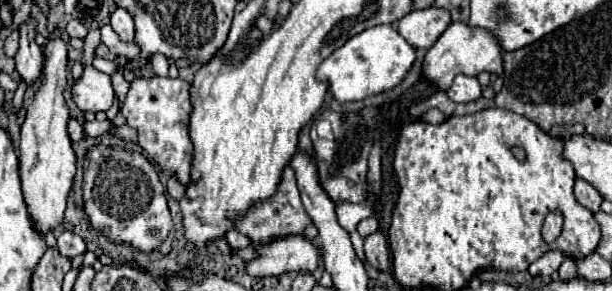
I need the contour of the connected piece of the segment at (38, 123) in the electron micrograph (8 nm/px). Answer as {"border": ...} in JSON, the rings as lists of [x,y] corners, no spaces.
{"border":[[[53,31],[49,35],[49,45],[45,49],[45,81],[37,91],[27,117],[21,125],[21,143],[19,143],[19,177],[23,187],[23,199],[27,203],[27,211],[33,219],[37,233],[45,235],[53,231],[65,213],[67,195],[73,185],[75,177],[75,153],[71,147],[71,137],[67,133],[69,123],[69,109],[63,97],[65,89],[65,75],[67,75],[67,45],[65,41]]]}

